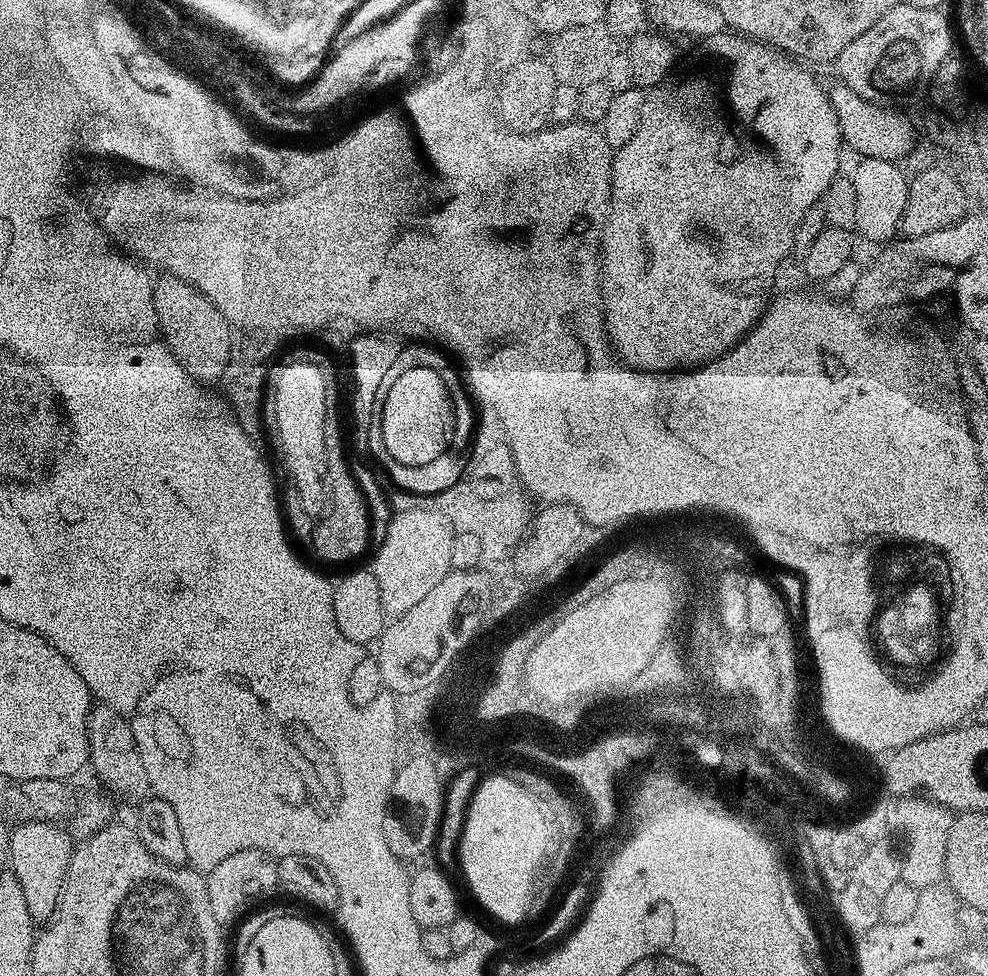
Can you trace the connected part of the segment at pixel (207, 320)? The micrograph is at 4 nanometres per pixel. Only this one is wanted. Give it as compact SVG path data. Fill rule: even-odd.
M167 274L161 275L155 281L152 297L154 298L154 314L156 315L156 324L160 327L160 338L164 345L174 354L174 358L201 384L212 386L215 380L223 381L226 362L230 351L231 340L234 335L233 325L192 284L178 279L177 276Z

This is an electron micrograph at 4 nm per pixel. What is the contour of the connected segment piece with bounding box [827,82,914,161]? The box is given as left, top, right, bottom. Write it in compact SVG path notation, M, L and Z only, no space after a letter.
M836 82L833 88L829 87L827 94L832 100L834 112L838 114L841 141L847 147L849 144L857 152L855 154L857 157L869 156L870 158L899 161L912 151L914 147L912 128L900 117L899 111L862 98L862 94L850 90L850 86L843 82Z

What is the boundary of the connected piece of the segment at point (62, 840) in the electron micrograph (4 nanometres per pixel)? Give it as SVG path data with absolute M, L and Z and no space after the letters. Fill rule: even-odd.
M35 819L19 823L10 835L9 867L11 873L22 886L27 909L35 923L47 923L56 912L60 902L62 886L65 884L66 870L72 857L74 840L53 821Z

